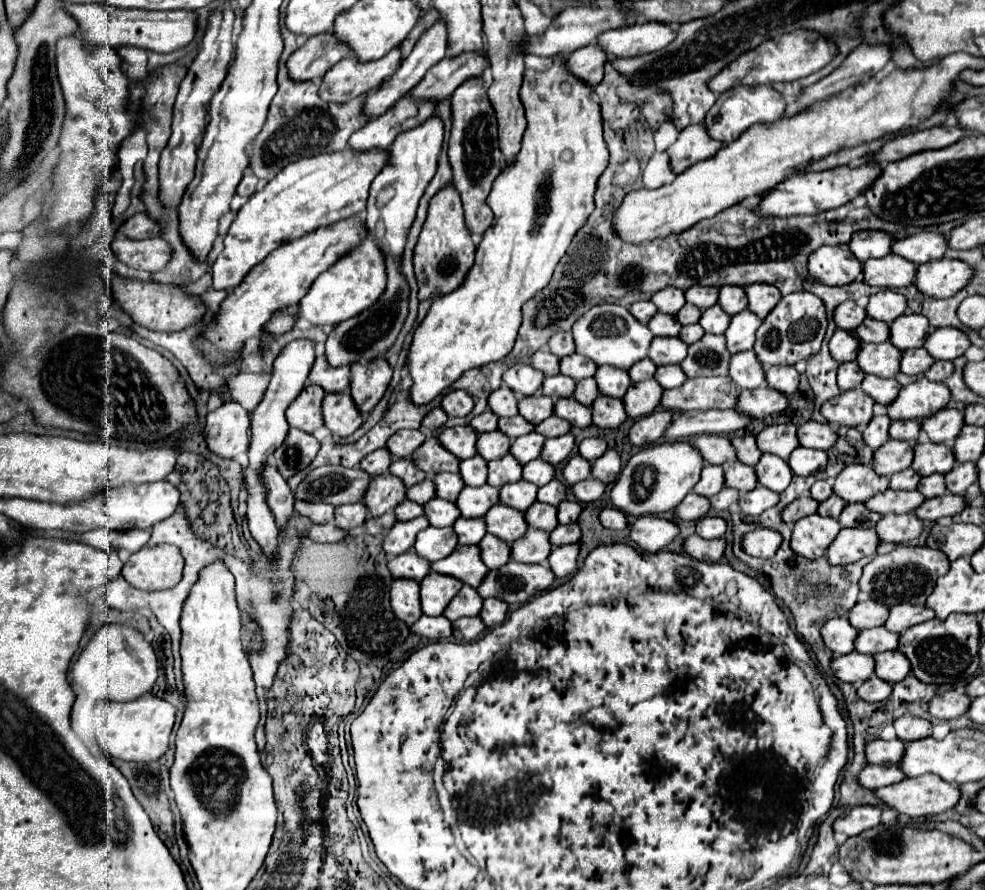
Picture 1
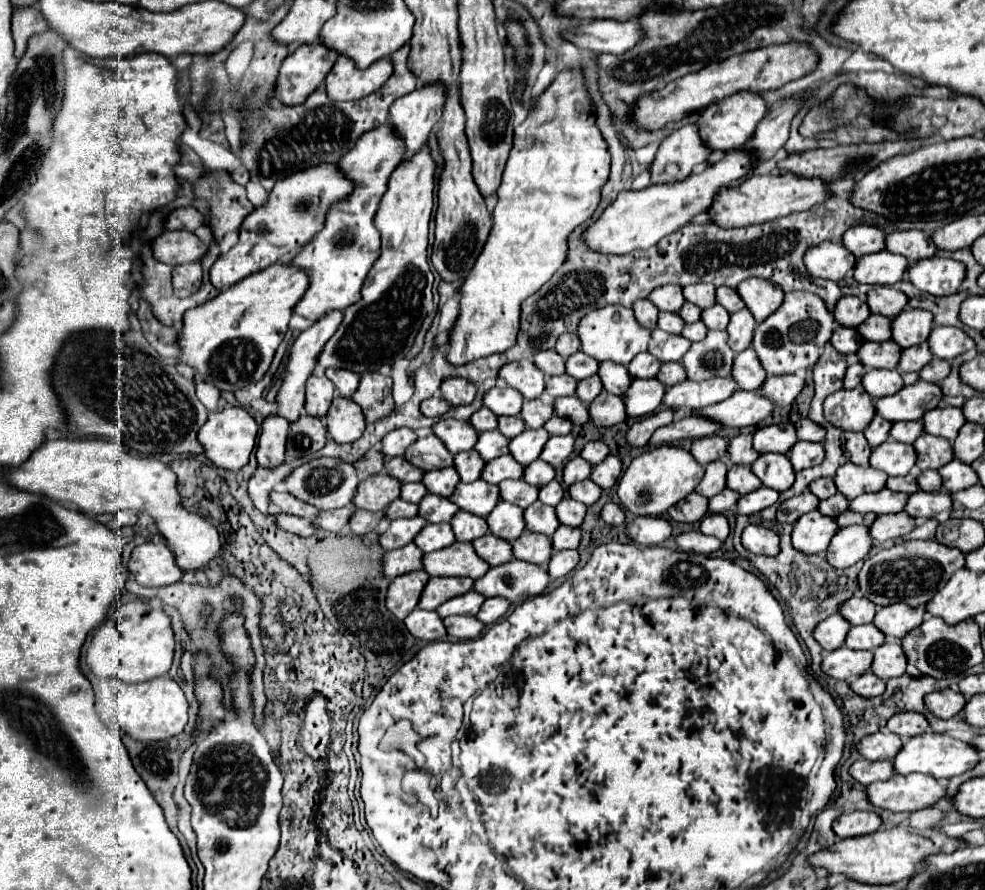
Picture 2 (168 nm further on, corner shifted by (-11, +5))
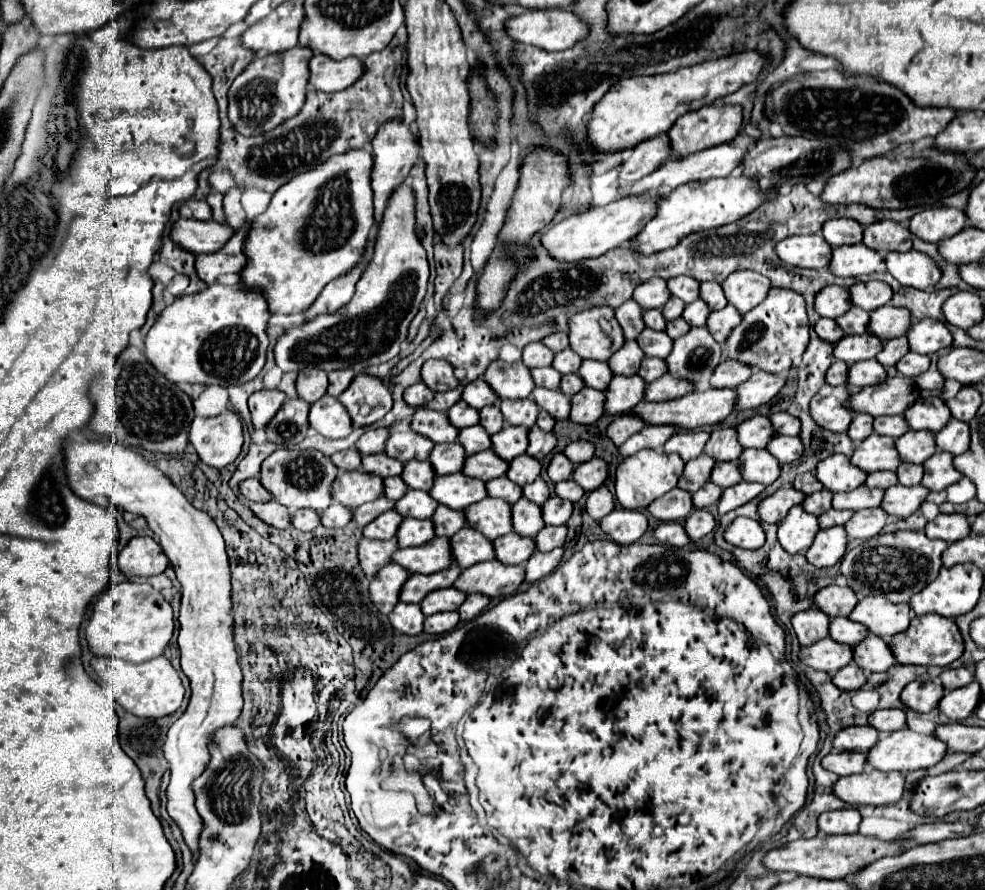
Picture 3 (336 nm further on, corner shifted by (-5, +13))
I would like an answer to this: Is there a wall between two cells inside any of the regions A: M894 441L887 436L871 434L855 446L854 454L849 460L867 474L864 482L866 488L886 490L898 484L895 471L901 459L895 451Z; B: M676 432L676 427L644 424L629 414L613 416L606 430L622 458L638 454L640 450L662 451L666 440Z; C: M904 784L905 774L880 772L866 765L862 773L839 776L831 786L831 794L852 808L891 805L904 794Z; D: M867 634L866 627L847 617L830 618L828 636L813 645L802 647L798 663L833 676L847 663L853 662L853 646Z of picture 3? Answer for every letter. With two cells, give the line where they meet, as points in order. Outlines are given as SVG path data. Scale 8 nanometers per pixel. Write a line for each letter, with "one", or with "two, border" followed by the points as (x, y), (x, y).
A: two, border (894, 472), (881, 469), (867, 474)
B: two, border (645, 425), (631, 435), (617, 446)
C: one
D: two, border (828, 636), (836, 642), (842, 642), (852, 647)

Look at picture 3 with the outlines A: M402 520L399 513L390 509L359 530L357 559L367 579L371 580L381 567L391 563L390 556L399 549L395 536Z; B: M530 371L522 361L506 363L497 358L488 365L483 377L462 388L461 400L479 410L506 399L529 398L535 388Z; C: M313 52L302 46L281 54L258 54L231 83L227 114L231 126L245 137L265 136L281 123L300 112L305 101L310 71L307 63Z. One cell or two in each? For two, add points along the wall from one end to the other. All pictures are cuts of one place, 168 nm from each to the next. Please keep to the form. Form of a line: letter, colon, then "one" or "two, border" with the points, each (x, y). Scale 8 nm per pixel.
A: two, border (360, 535), (362, 534), (372, 539), (394, 538)
B: two, border (483, 377), (483, 380), (494, 393), (498, 402)
C: one

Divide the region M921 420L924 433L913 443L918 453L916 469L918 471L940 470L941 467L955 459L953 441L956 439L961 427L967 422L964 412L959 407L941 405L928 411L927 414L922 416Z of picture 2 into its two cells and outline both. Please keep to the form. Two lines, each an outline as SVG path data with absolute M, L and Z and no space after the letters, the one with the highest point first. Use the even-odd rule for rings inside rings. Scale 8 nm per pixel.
M941 405L928 411L921 418L924 432L937 437L944 437L951 444L956 439L958 432L967 420L961 408Z
M924 432L913 444L918 453L916 461L918 471L940 470L955 459L953 444L944 437Z

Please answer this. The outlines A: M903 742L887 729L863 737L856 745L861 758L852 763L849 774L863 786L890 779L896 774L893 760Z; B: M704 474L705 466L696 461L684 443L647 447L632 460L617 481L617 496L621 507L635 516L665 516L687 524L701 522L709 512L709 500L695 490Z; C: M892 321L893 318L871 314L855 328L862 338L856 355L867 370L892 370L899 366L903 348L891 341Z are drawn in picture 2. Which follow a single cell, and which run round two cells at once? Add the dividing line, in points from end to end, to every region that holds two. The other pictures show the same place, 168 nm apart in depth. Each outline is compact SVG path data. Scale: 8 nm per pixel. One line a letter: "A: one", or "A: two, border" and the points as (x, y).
A: two, border (861, 758), (869, 760), (888, 759), (892, 761)
B: two, border (694, 492), (687, 494), (676, 502), (666, 512), (668, 516)
C: two, border (862, 340), (876, 341), (890, 340)

